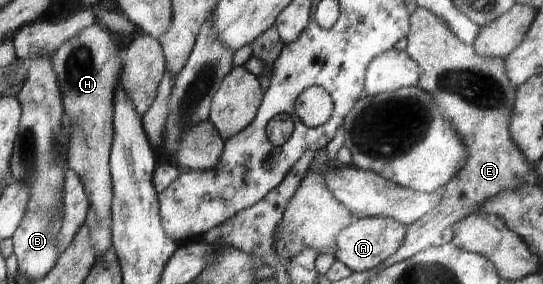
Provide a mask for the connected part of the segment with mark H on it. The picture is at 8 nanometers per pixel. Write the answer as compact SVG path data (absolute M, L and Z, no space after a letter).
M100 21L86 28L78 38L66 42L55 54L54 66L58 72L58 82L62 88L62 96L65 99L66 122L72 124L72 144L70 144L70 156L68 163L84 180L88 198L92 202L87 222L94 238L94 246L98 250L98 260L102 260L114 246L114 177L111 167L113 146L116 136L116 102L118 102L118 86L123 82L122 73L125 69L125 61L122 60L124 50L118 40L114 40L116 33L110 28L102 28Z

